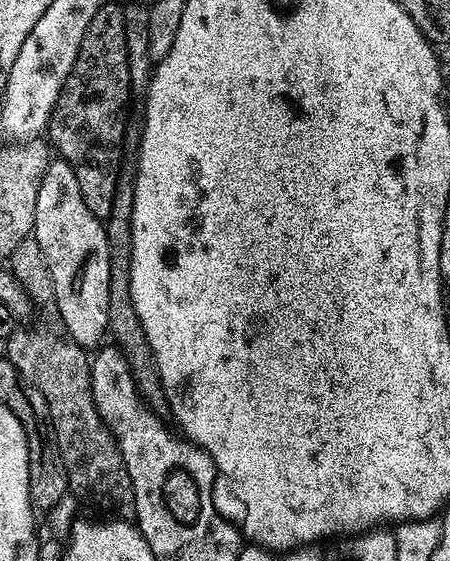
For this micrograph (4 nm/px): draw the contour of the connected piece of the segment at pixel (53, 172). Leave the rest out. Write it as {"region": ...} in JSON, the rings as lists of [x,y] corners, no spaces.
{"region":[[[53,158],[42,177],[34,238],[42,245],[42,253],[46,253],[50,265],[50,277],[54,277],[59,322],[77,345],[95,348],[101,342],[99,339],[109,334],[110,251],[105,224],[90,213],[82,189],[78,189],[78,177],[65,159]]]}

